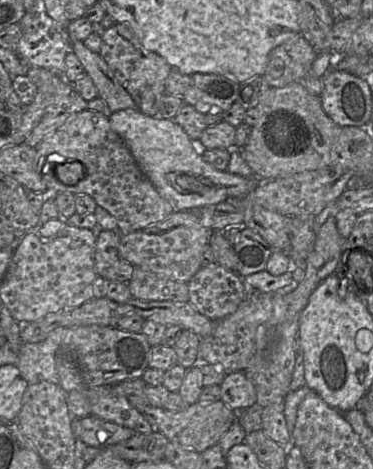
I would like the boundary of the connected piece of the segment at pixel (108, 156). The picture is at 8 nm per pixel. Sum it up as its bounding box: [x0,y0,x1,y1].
[35,110,174,234]

